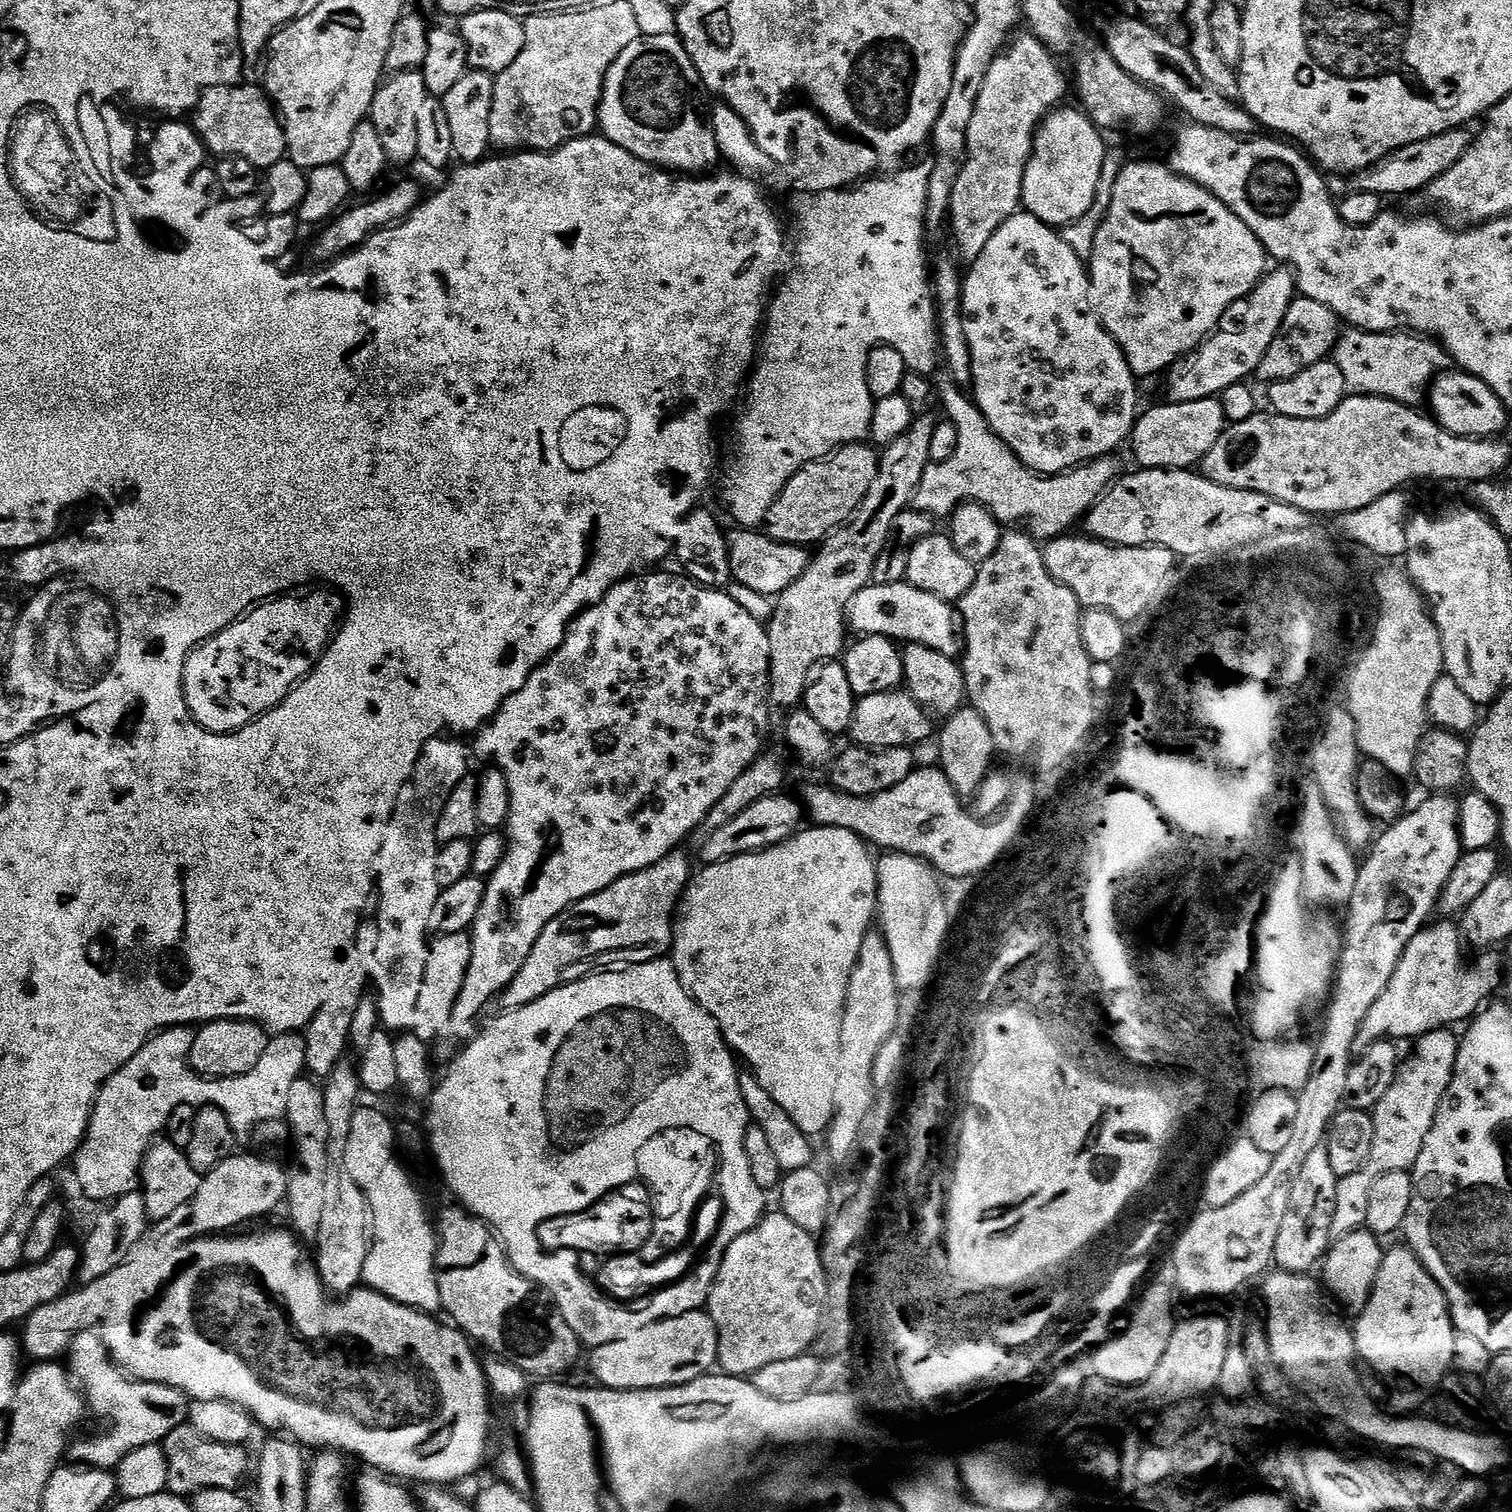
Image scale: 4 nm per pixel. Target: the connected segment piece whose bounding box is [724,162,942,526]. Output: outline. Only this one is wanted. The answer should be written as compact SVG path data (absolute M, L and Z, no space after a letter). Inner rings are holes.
M931 163L912 164L893 176L881 175L879 178L868 178L855 186L840 189L838 192L806 192L797 191L792 200L792 212L796 215L796 248L794 244L794 260L796 256L796 269L779 281L774 295L766 308L766 323L763 325L762 343L758 348L758 355L746 384L746 399L743 401L744 409L736 420L736 453L732 456L732 465L724 476L724 500L732 511L735 523L740 526L760 526L764 517L768 515L768 507L775 502L778 494L807 464L815 460L823 460L831 456L837 448L854 444L865 439L866 434L872 431L872 405L874 399L866 382L866 358L872 348L880 344L889 344L891 348L909 350L920 348L920 364L918 370L923 376L931 377L932 371L942 364L942 341L938 335L938 313L933 289L930 287L930 268L924 265L924 211L926 198L930 186Z

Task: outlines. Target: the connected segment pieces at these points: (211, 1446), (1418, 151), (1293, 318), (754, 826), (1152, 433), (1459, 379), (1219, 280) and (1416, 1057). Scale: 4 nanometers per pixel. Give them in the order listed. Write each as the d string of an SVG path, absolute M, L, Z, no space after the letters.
M189 1423L170 1430L170 1434L162 1442L164 1461L166 1462L167 1491L174 1496L190 1498L197 1492L207 1488L239 1489L240 1479L249 1475L248 1456L245 1449L238 1444L223 1444L207 1440Z
M1463 127L1452 128L1442 134L1434 134L1425 140L1410 142L1390 155L1384 157L1377 164L1371 164L1369 168L1363 168L1351 173L1347 178L1336 178L1331 181L1330 191L1333 197L1343 198L1349 192L1372 192L1375 196L1387 198L1387 196L1408 196L1411 192L1423 193L1428 185L1446 174L1462 154L1466 154L1468 145L1472 143L1474 136Z
M1307 298L1293 300L1290 310L1286 310L1286 318L1274 342L1270 342L1270 350L1266 350L1266 358L1262 358L1258 366L1255 379L1275 382L1294 378L1294 374L1302 374L1302 370L1314 366L1320 360L1329 359L1333 355L1341 331L1342 324L1336 313L1322 306L1322 302Z
M773 794L755 800L742 814L730 818L722 826L711 829L707 834L708 841L700 848L701 861L704 864L717 864L720 860L728 860L732 856L741 856L747 852L760 852L764 848L772 848L775 844L781 844L795 836L800 824L800 812L802 816L802 804L799 799L785 794Z
M1219 399L1199 400L1173 404L1165 402L1149 412L1139 413L1136 425L1132 427L1130 445L1141 469L1176 468L1191 469L1199 465L1204 455L1218 442L1224 433L1226 419Z
M1449 370L1440 373L1432 382L1426 397L1427 403L1432 403L1431 415L1436 423L1455 436L1479 436L1481 438L1496 438L1508 424L1509 409L1478 377L1463 370Z
M1148 160L1142 161L1141 164L1128 162L1121 168L1118 178L1114 182L1114 194L1110 198L1108 212L1098 230L1098 238L1094 238L1094 250L1088 273L1088 297L1092 303L1093 312L1100 319L1101 326L1118 342L1134 375L1137 378L1144 378L1144 376L1154 375L1155 372L1163 373L1178 358L1187 356L1209 334L1217 331L1226 309L1253 292L1256 283L1265 276L1269 264L1270 260L1264 251L1262 242L1250 230L1250 226L1246 226L1246 222L1242 222L1238 218L1238 214L1234 214L1232 209L1227 208L1217 196L1207 192L1201 184L1185 180L1183 176L1173 172L1167 163L1151 164Z
M1445 1026L1430 1030L1419 1037L1415 1041L1416 1049L1413 1050L1412 1057L1409 1060L1407 1057L1399 1065L1390 1090L1386 1090L1386 1094L1382 1094L1382 1098L1375 1101L1371 1109L1374 1146L1359 1170L1341 1175L1336 1181L1337 1221L1348 1220L1359 1212L1368 1212L1372 1178L1381 1166L1389 1162L1415 1162L1418 1158L1426 1142L1426 1134L1430 1134L1430 1126L1434 1124L1442 1098L1450 1086L1450 1078L1458 1058L1460 1036L1452 1031L1451 1027Z

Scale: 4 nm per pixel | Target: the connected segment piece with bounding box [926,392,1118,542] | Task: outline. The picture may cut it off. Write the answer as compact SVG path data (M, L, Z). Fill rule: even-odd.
M944 392L938 396L948 411L947 419L958 430L958 450L954 450L946 462L928 466L926 511L933 518L951 517L961 504L971 502L987 508L1001 525L1023 526L1033 540L1047 542L1069 533L1072 524L1077 525L1117 479L1118 471L1111 455L1099 456L1089 464L1060 472L1057 476L1033 472L1013 454L1006 442L1002 442L1002 438L998 438L998 434L994 434L980 409L965 396L960 392Z

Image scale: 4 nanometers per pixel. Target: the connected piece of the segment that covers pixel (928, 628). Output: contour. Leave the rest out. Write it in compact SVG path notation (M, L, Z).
M874 584L854 594L848 603L846 624L860 636L885 636L897 642L921 644L933 648L941 657L956 658L962 652L962 636L958 631L958 612L941 596L915 588L912 584Z

